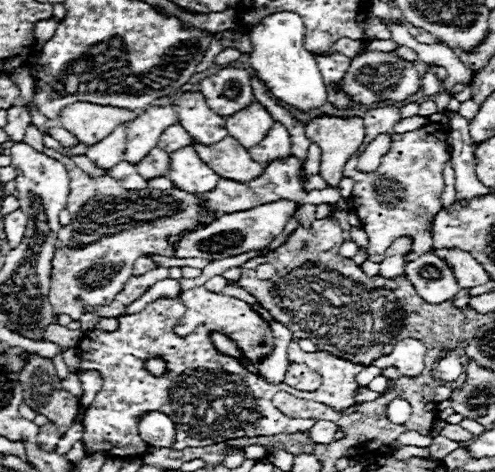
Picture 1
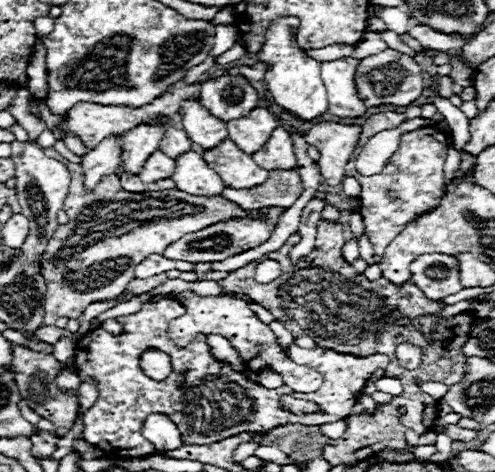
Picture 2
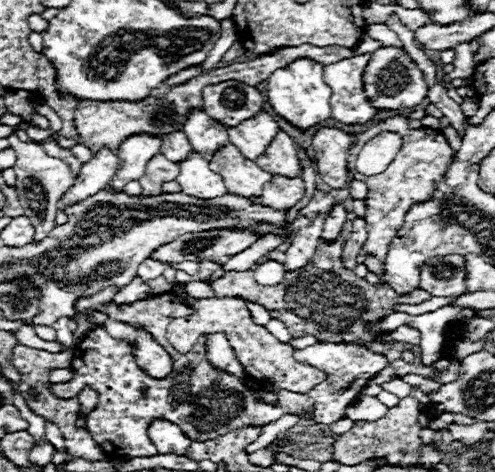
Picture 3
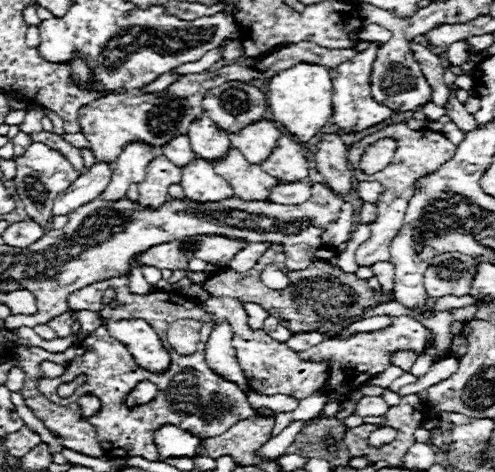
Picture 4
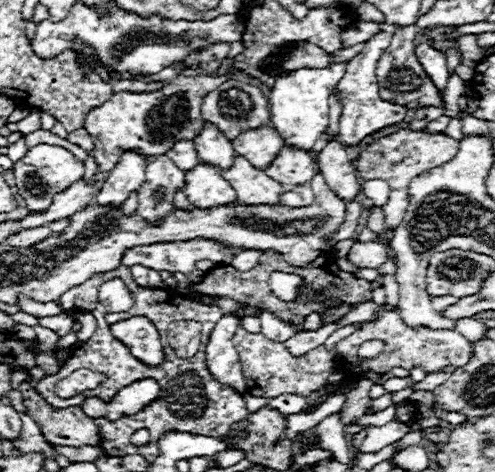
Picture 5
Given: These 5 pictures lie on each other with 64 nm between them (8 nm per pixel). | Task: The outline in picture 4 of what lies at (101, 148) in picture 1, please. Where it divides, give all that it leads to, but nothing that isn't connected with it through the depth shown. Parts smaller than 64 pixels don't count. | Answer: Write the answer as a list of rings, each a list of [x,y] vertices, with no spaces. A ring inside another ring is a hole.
[[[96,162],[90,170],[84,170],[70,188],[58,194],[54,202],[54,216],[68,216],[70,210],[84,206],[86,202],[92,202],[96,196],[102,194],[102,190],[106,190],[110,176],[112,166],[106,162]]]

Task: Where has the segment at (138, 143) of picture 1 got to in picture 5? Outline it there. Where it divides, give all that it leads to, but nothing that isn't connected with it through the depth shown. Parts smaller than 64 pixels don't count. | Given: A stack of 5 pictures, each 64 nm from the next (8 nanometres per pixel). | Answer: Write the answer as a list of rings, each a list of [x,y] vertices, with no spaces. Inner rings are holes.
[[[136,152],[122,154],[120,162],[110,170],[102,190],[96,196],[98,206],[120,206],[130,192],[136,192],[144,182],[148,158],[142,158]]]

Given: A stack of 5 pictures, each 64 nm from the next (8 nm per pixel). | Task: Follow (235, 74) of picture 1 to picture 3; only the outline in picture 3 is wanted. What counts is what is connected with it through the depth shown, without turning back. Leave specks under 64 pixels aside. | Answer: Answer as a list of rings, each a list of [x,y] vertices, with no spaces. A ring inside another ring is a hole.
[[[238,80],[206,86],[202,100],[206,114],[218,122],[224,122],[226,128],[234,128],[264,110],[264,94],[258,88]]]

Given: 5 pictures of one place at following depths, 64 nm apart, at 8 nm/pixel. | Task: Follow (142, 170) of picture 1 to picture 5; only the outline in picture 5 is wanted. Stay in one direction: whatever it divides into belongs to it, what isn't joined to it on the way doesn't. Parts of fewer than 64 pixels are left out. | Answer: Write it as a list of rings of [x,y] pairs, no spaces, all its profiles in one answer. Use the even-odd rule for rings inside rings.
[[[156,156],[146,166],[146,182],[138,190],[138,216],[146,222],[160,222],[170,210],[174,210],[174,194],[184,188],[184,170],[180,170],[170,158]]]

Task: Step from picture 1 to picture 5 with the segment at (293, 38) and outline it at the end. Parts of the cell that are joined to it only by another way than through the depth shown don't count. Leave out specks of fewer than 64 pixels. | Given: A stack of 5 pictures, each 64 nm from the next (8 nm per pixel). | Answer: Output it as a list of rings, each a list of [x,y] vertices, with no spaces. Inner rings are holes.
[[[346,62],[328,68],[300,68],[276,80],[274,90],[270,90],[270,114],[272,126],[282,134],[286,146],[296,150],[312,150],[316,140],[328,128],[328,98],[334,92],[338,80],[346,72]]]

